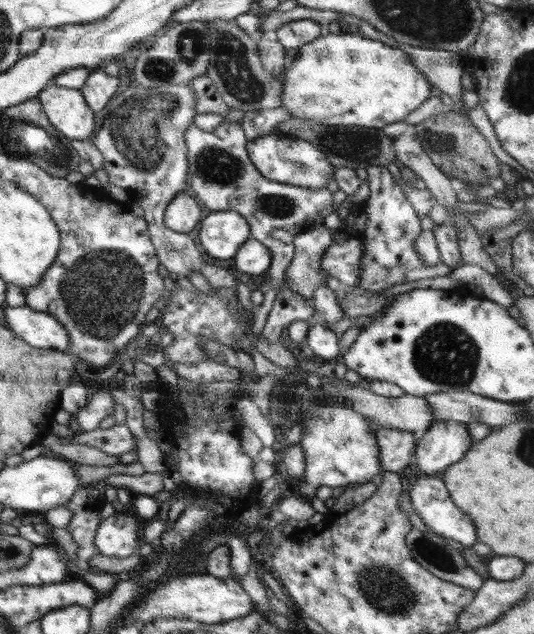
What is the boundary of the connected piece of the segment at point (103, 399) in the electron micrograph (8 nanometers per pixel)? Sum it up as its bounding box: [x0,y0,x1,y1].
[77,390,116,432]

